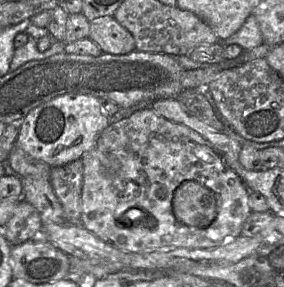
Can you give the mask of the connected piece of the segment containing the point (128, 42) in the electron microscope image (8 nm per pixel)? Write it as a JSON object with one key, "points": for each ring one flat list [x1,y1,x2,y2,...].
{"points":[[104,16,90,21,88,37,104,53,122,55,135,50,134,37,114,16]]}

